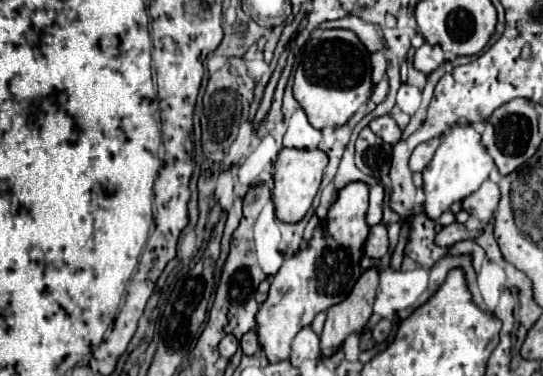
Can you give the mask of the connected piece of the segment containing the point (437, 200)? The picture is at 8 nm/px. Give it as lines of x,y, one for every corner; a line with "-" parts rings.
453,125
441,137
441,145
437,147
431,163
423,169
423,189
427,197
425,215
429,219
439,219
439,215
455,201
463,201
469,193
477,191
493,167
493,159
489,157
485,145
481,145
481,135
471,125

